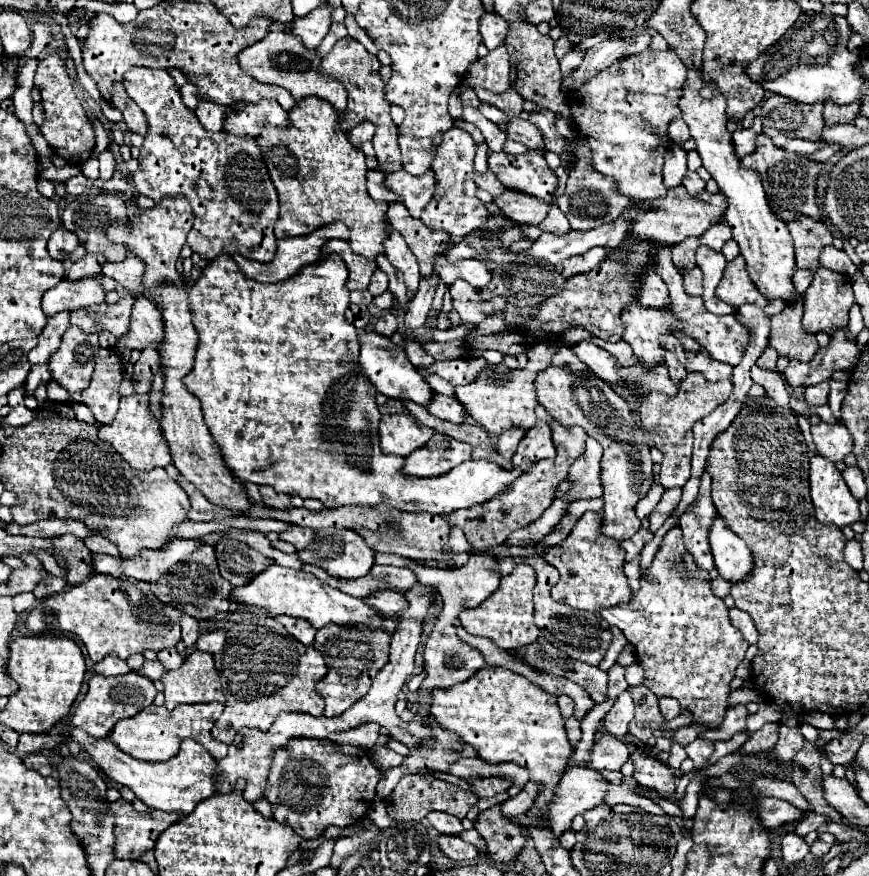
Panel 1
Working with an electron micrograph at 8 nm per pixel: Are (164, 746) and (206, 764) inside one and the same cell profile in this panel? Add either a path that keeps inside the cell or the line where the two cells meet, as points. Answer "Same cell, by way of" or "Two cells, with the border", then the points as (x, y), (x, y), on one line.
Two cells, with the border (154, 763), (172, 759), (174, 755), (178, 754), (180, 743), (187, 738), (194, 739), (194, 741), (200, 743), (214, 759), (218, 760)

